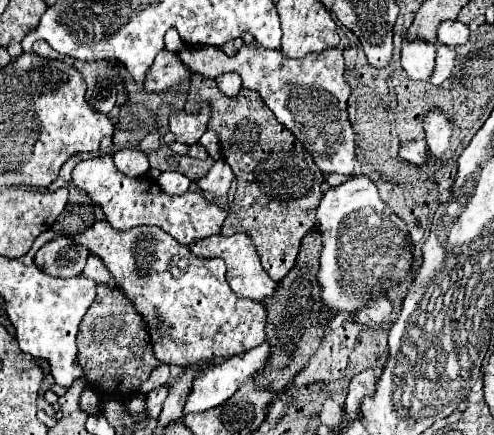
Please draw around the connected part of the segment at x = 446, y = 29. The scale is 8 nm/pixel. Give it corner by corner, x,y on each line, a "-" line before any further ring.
443,22
437,30
437,38
441,44
447,44
447,46
459,46
459,44
465,44
469,40
469,28
461,22

